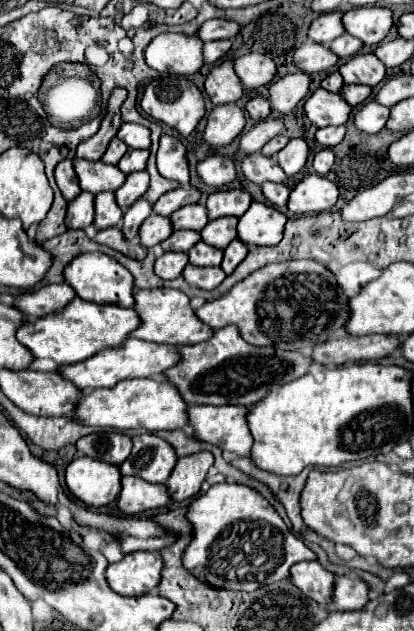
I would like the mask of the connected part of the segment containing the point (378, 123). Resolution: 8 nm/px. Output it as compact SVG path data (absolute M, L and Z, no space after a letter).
M368 101L354 115L354 125L362 133L378 133L386 125L388 113L390 113L390 109L376 105L376 101Z

